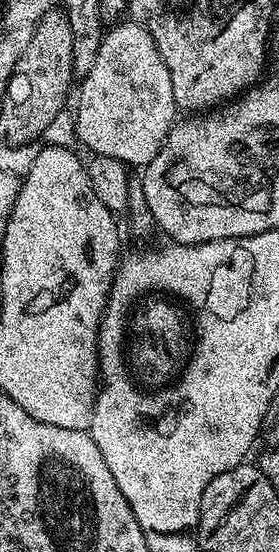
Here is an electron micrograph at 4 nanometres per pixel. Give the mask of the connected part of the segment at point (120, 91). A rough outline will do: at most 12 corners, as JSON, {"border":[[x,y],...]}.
{"border":[[125,19],[78,84],[75,136],[151,165],[177,119],[154,39]]}

